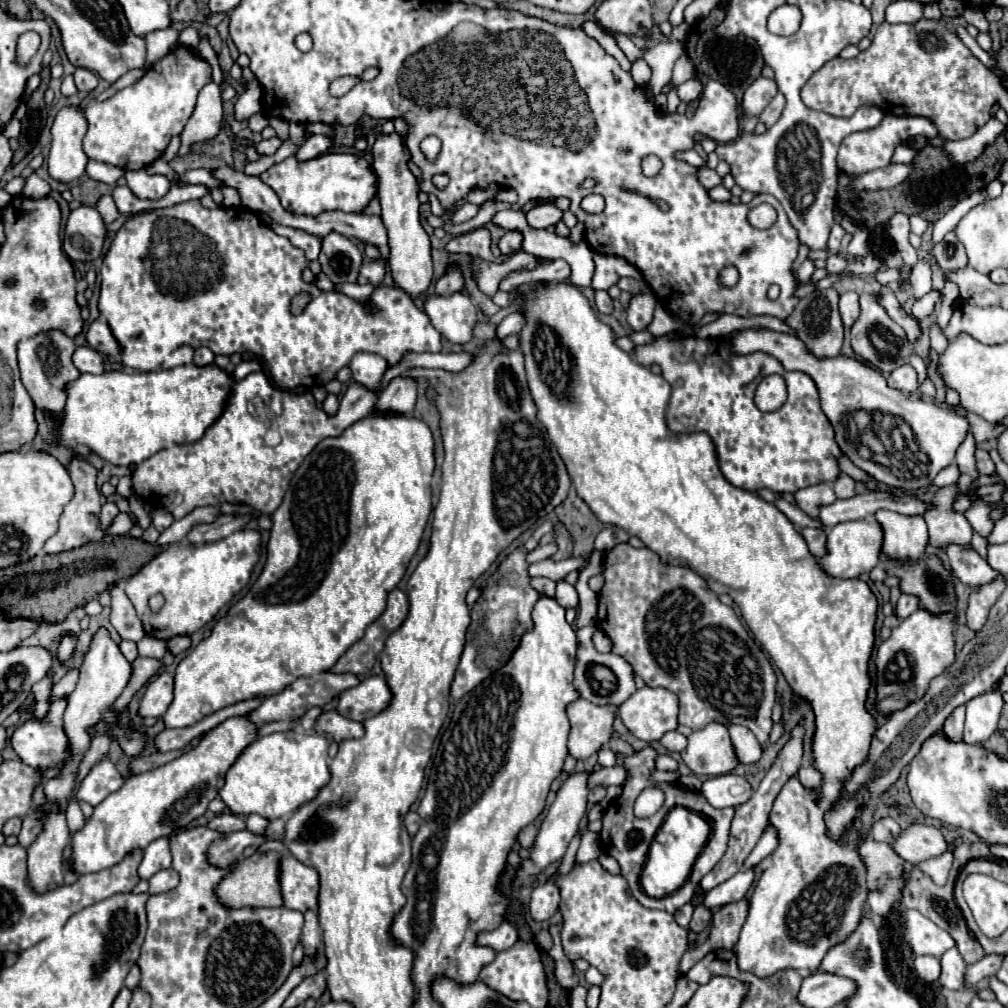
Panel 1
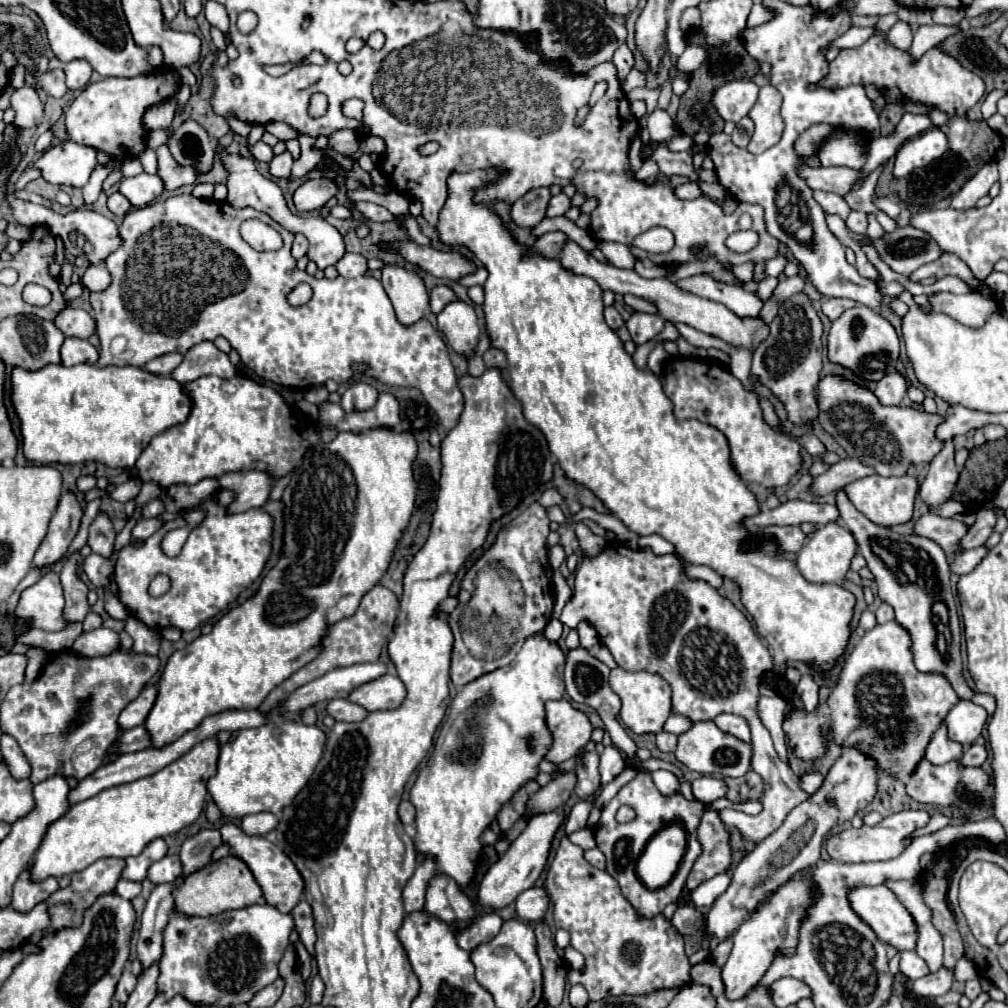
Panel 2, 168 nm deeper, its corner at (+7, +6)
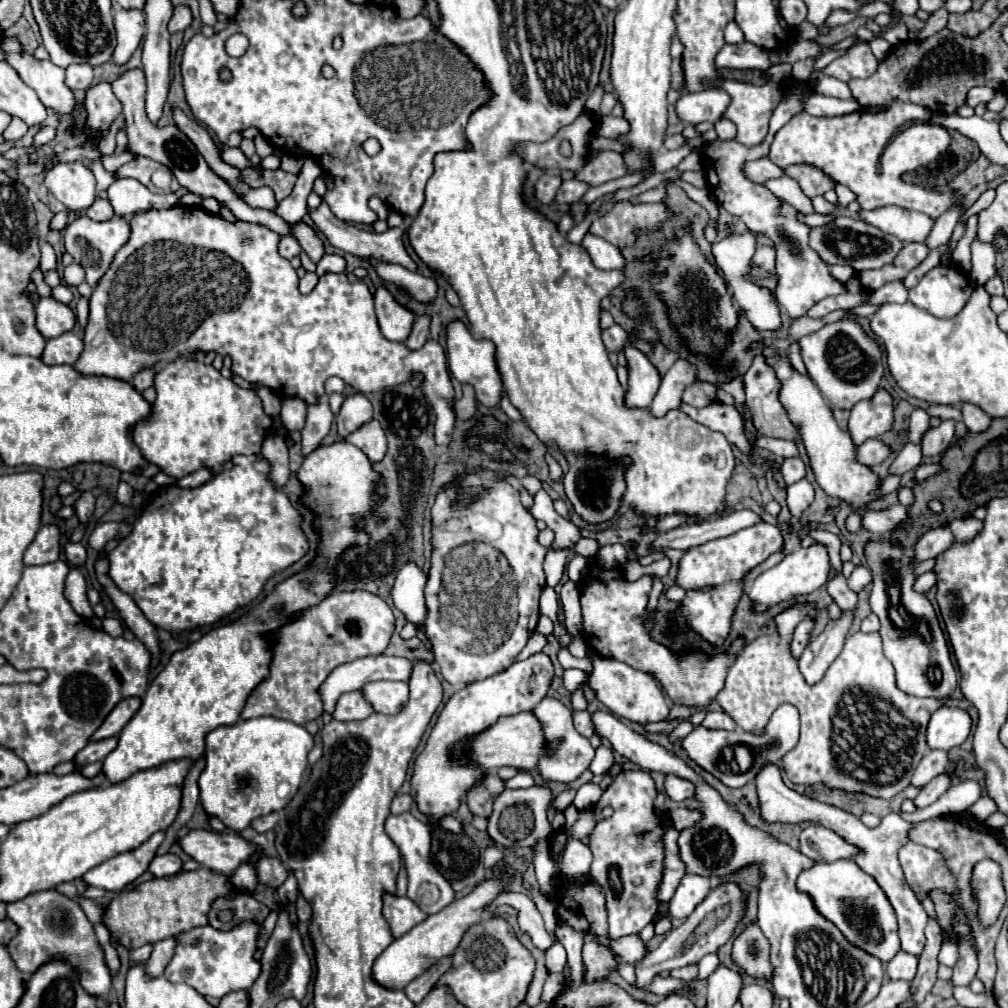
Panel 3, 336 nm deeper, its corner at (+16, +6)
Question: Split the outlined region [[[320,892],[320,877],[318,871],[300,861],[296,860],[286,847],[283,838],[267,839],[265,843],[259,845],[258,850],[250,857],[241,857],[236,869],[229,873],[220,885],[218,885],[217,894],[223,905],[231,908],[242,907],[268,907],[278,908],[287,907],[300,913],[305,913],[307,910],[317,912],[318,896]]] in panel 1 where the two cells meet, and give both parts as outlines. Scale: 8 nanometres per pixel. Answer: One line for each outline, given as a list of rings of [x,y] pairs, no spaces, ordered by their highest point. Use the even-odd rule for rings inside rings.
[[[283,838],[267,839],[259,845],[258,850],[250,857],[241,857],[236,869],[229,873],[220,885],[217,894],[223,905],[231,908],[242,907],[268,907],[278,908],[284,906],[283,894],[280,886],[280,861],[284,855],[289,854]]]
[[[291,854],[284,855],[280,861],[280,870],[283,907],[300,911],[302,914],[307,910],[317,912],[320,892],[318,871],[300,863]]]

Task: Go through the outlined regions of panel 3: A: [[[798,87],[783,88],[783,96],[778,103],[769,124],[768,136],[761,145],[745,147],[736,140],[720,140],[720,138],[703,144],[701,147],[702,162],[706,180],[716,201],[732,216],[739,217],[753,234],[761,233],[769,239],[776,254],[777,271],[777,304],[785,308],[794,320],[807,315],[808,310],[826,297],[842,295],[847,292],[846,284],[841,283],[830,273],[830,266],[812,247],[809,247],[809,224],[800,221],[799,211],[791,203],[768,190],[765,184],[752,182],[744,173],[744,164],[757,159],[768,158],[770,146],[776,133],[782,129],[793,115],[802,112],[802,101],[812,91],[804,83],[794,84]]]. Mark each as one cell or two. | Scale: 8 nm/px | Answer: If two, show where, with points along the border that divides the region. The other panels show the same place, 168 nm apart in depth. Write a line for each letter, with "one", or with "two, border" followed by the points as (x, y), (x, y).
A: one

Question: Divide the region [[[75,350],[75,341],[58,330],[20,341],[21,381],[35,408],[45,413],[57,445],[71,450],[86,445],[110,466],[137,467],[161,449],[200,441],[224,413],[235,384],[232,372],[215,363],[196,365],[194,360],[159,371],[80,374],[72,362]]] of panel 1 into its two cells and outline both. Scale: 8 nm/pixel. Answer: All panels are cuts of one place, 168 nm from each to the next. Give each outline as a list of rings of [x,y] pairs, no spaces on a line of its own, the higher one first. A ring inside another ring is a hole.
[[[52,330],[40,333],[18,344],[18,365],[21,381],[30,394],[35,408],[43,411],[50,429],[56,435],[61,426],[67,401],[67,387],[80,377],[80,371],[72,362],[76,350],[75,341],[61,331]]]
[[[194,360],[159,371],[129,372],[124,369],[99,374],[81,373],[67,387],[66,408],[55,440],[57,445],[71,450],[80,449],[78,445],[86,445],[90,447],[86,450],[100,456],[110,466],[137,467],[161,449],[200,441],[207,429],[224,413],[234,384],[232,372],[229,373],[215,363],[196,365]]]

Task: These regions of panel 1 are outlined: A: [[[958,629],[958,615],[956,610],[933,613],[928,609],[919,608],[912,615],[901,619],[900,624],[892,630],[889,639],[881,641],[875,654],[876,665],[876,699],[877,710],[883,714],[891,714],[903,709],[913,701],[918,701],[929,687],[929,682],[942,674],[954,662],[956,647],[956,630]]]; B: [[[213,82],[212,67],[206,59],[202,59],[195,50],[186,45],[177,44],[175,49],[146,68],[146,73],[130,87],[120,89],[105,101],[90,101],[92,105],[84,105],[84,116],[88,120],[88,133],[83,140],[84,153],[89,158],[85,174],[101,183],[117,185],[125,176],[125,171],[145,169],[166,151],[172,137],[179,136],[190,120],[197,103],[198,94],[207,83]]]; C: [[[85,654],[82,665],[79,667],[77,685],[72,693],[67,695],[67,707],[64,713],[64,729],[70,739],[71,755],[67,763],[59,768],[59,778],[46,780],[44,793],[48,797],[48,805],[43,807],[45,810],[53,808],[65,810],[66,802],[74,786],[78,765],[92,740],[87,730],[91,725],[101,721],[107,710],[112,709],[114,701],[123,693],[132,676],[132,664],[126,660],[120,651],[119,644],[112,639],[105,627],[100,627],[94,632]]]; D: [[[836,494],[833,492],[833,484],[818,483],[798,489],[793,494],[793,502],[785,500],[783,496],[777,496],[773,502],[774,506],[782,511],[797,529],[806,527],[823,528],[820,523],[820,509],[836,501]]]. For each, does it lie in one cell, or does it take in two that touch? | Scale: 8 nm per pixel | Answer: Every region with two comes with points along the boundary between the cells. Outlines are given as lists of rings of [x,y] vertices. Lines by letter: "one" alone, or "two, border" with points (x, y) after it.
A: one
B: two, border (89, 160), (107, 162), (125, 170)
C: one
D: two, border (793, 503), (809, 516), (818, 519)

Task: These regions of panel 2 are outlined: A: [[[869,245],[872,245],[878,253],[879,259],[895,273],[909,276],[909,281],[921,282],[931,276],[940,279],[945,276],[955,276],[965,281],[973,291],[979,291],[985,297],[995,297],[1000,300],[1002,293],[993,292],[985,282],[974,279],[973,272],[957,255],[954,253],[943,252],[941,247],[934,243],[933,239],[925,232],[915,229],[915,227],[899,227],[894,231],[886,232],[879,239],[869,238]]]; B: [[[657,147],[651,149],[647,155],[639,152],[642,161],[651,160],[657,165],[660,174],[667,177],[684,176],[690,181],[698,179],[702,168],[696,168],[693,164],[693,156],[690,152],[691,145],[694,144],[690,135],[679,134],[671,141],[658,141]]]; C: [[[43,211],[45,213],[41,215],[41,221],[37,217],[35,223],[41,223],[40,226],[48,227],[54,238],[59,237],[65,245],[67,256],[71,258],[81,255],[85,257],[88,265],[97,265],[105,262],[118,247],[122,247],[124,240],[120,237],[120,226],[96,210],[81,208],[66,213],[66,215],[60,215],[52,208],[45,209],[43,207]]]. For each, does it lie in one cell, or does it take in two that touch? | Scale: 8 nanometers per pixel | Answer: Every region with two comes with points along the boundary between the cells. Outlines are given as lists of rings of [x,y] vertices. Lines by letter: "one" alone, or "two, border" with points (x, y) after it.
A: two, border (944, 252), (931, 262), (921, 264), (908, 275)
B: two, border (668, 142), (667, 145), (671, 150), (680, 151), (684, 149), (689, 151)
C: one

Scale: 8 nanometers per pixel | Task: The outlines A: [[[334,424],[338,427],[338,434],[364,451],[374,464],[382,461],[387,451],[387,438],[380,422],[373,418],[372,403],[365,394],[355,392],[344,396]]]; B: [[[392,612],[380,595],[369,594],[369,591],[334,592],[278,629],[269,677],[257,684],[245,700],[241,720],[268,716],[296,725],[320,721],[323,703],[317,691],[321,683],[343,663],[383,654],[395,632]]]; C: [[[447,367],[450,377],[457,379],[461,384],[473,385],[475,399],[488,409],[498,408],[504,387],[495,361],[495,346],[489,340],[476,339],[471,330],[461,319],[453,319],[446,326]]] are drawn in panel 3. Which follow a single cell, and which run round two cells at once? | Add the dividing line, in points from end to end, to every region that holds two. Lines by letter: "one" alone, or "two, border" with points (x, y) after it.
A: two, border (372, 418), (358, 428), (344, 438)
B: one
C: one

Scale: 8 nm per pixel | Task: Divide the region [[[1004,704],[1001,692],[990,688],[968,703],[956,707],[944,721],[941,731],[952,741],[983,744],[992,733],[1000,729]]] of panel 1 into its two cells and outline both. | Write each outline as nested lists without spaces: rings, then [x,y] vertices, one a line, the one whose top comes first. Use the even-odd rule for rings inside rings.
[[[990,688],[965,704],[965,723],[961,741],[965,741],[966,744],[983,744],[992,733],[1000,729],[1005,704],[1001,692]]]
[[[966,704],[956,707],[952,714],[944,721],[941,731],[952,741],[962,740],[965,723]]]

